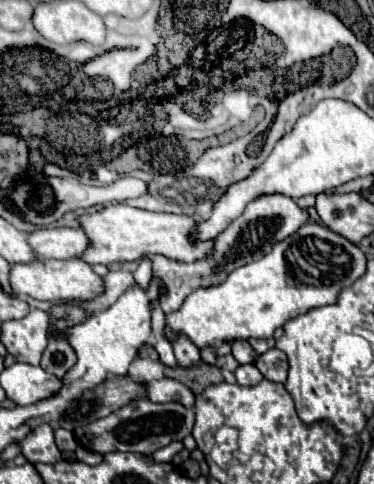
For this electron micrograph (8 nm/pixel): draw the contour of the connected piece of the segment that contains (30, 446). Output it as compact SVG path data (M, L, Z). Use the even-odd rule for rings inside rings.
M41 424L33 432L29 432L29 436L25 436L25 440L21 442L21 450L23 456L31 460L31 464L51 464L61 460L61 452L55 446L53 428L49 424Z

